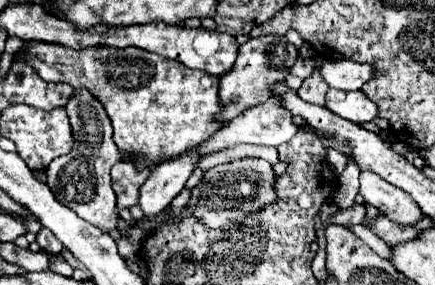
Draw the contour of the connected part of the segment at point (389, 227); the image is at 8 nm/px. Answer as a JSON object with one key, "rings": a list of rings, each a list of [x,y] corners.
{"rings":[[[379,215],[379,219],[371,225],[371,229],[389,247],[397,247],[397,245],[407,243],[407,241],[413,241],[413,237],[417,237],[417,229],[415,227],[395,225],[393,221],[387,221],[387,217],[383,217],[383,215]]]}

